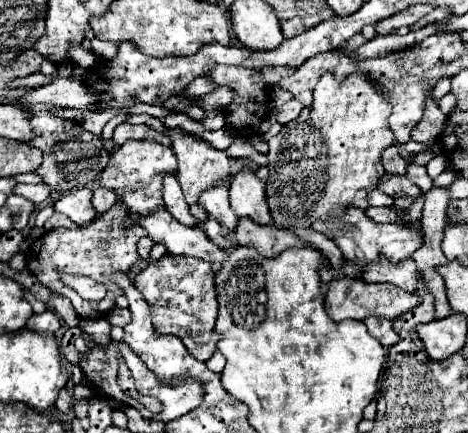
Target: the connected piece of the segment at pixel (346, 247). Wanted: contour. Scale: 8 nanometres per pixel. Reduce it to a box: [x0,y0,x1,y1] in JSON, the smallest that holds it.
[312,207,422,267]

